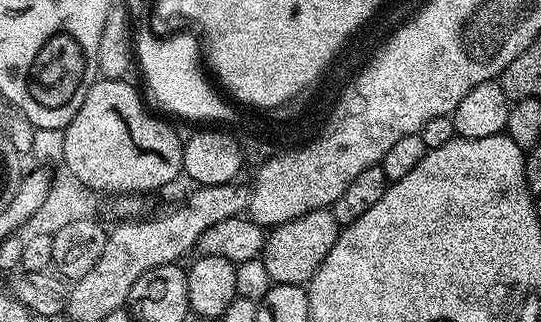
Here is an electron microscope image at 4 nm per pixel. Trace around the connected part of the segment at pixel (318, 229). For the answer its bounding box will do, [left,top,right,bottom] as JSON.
[260,204,340,280]

